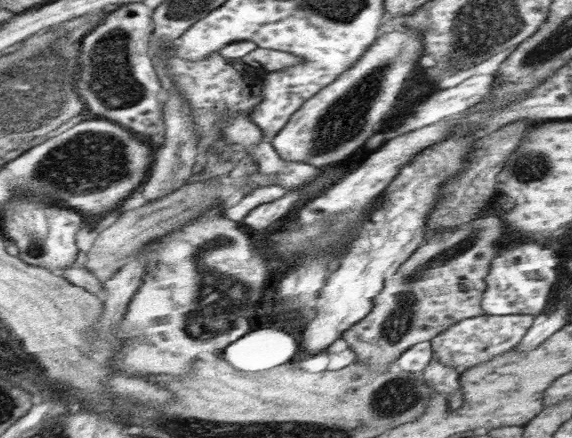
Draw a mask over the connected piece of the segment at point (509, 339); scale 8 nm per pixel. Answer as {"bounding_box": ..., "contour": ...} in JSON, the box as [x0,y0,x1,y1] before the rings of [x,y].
{"bounding_box":[431,315,537,372],"contour":[[[480,315],[472,318],[464,318],[456,324],[452,324],[432,338],[431,348],[434,359],[438,359],[440,363],[456,368],[458,372],[466,371],[466,369],[490,361],[496,355],[510,350],[518,345],[524,338],[524,335],[530,330],[530,327],[536,322],[537,316],[509,315],[506,317],[496,315]]]}

